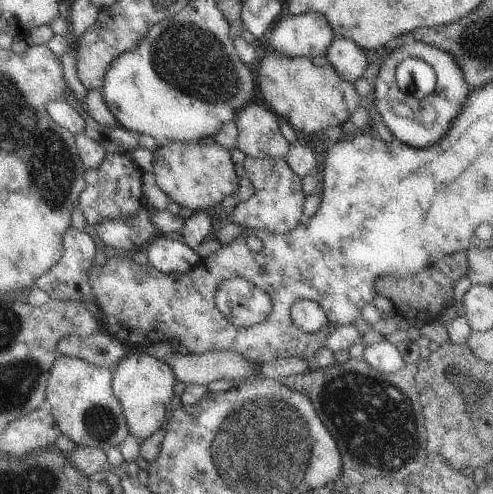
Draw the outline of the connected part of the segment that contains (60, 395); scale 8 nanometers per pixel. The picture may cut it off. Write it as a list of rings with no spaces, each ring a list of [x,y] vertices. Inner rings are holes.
[[[61,356],[57,357],[50,372],[45,406],[50,408],[64,435],[77,445],[98,447],[105,451],[118,446],[126,438],[129,426],[122,403],[113,391],[114,368],[96,366],[78,357]]]

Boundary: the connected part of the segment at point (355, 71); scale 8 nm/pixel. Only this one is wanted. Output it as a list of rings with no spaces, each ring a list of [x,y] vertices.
[[[335,35],[325,54],[335,73],[348,82],[355,82],[362,77],[368,66],[365,50],[353,40]]]

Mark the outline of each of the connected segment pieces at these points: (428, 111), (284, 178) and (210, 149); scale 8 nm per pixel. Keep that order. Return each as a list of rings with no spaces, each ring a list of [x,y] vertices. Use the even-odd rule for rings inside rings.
[[[422,41],[403,44],[394,49],[389,58],[381,64],[377,80],[374,82],[373,92],[376,96],[374,104],[378,107],[385,125],[388,126],[395,139],[412,148],[430,148],[430,146],[438,144],[442,140],[442,136],[446,136],[446,132],[450,130],[450,126],[461,113],[460,110],[465,107],[462,100],[466,100],[466,96],[470,96],[470,88],[464,78],[463,68],[454,55],[451,55],[451,52]],[[413,56],[427,62],[437,76],[435,91],[421,100],[402,92],[394,78],[398,64],[405,58]]]
[[[247,156],[243,166],[255,191],[250,200],[240,203],[231,214],[228,214],[230,222],[239,224],[244,230],[260,229],[280,234],[292,232],[305,219],[302,205],[306,195],[302,191],[301,176],[290,168],[285,158],[255,159]]]
[[[171,141],[164,143],[153,153],[152,171],[158,186],[184,208],[191,208],[194,212],[219,209],[223,200],[239,189],[239,178],[234,172],[231,151],[218,143],[207,145],[204,142]]]

